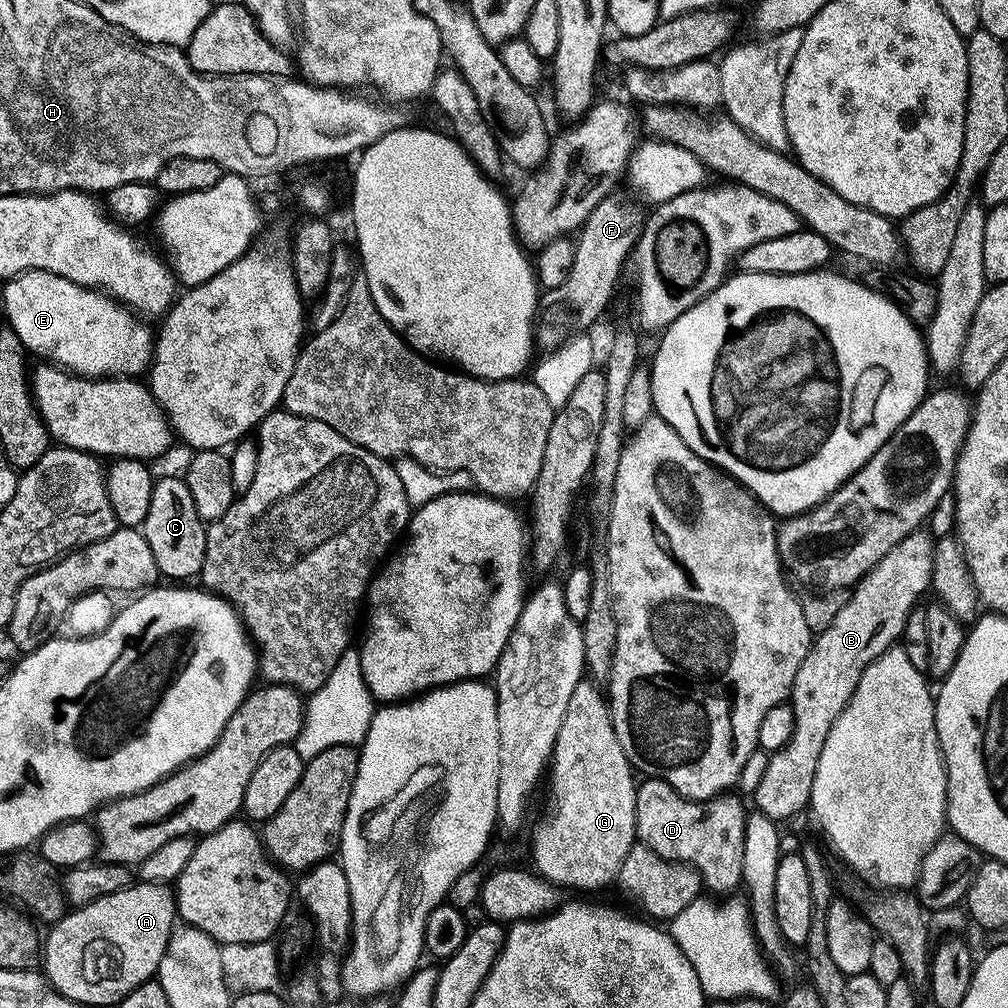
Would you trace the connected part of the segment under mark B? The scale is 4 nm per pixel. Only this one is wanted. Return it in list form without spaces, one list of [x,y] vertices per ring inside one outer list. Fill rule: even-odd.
[[[924,530],[911,532],[909,536],[902,538],[902,542],[898,542],[898,546],[894,546],[894,550],[890,550],[890,554],[886,554],[886,558],[882,558],[882,562],[871,568],[851,589],[838,614],[834,614],[834,622],[830,622],[826,630],[815,633],[812,645],[808,647],[806,658],[802,666],[798,666],[798,674],[792,683],[792,736],[777,752],[769,755],[766,774],[762,774],[762,782],[758,782],[758,790],[754,794],[755,811],[768,816],[772,821],[782,822],[809,807],[818,758],[822,758],[822,746],[826,746],[826,738],[830,738],[834,722],[838,722],[842,710],[846,710],[866,666],[870,666],[870,662],[877,660],[903,637],[906,622],[918,607],[919,600],[916,599],[932,587],[933,543],[933,537]]]

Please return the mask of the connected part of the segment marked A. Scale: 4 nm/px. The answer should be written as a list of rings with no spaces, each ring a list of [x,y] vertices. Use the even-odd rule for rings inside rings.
[[[135,881],[122,890],[96,898],[84,907],[65,913],[59,922],[49,927],[49,933],[45,933],[42,942],[40,964],[44,966],[43,975],[52,988],[78,1006],[115,1007],[135,986],[157,975],[177,920],[175,891],[169,883]]]

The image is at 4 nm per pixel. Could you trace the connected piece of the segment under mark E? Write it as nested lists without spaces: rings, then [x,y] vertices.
[[[37,268],[12,277],[3,288],[7,327],[18,334],[29,353],[37,352],[40,358],[51,358],[59,367],[89,378],[140,378],[147,373],[152,363],[153,333],[148,333],[148,328],[144,325],[147,323],[137,313],[117,302],[108,293],[95,288],[83,288],[80,284],[70,282],[70,278],[62,278],[58,274]]]

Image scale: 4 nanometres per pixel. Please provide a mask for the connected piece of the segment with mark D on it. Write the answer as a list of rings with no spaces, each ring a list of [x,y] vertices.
[[[644,778],[636,785],[636,840],[639,843],[650,846],[650,850],[654,850],[654,854],[658,854],[662,858],[667,860],[676,860],[679,864],[691,864],[693,868],[697,868],[700,871],[702,877],[702,884],[709,893],[712,894],[732,894],[736,887],[741,887],[743,878],[743,846],[745,845],[746,835],[746,822],[747,815],[746,809],[744,810],[744,804],[739,800],[739,795],[736,794],[721,794],[719,796],[713,796],[710,800],[691,800],[686,798],[682,794],[678,794],[678,790],[674,790],[674,786],[670,786],[670,782],[665,780],[658,780],[655,778]]]

